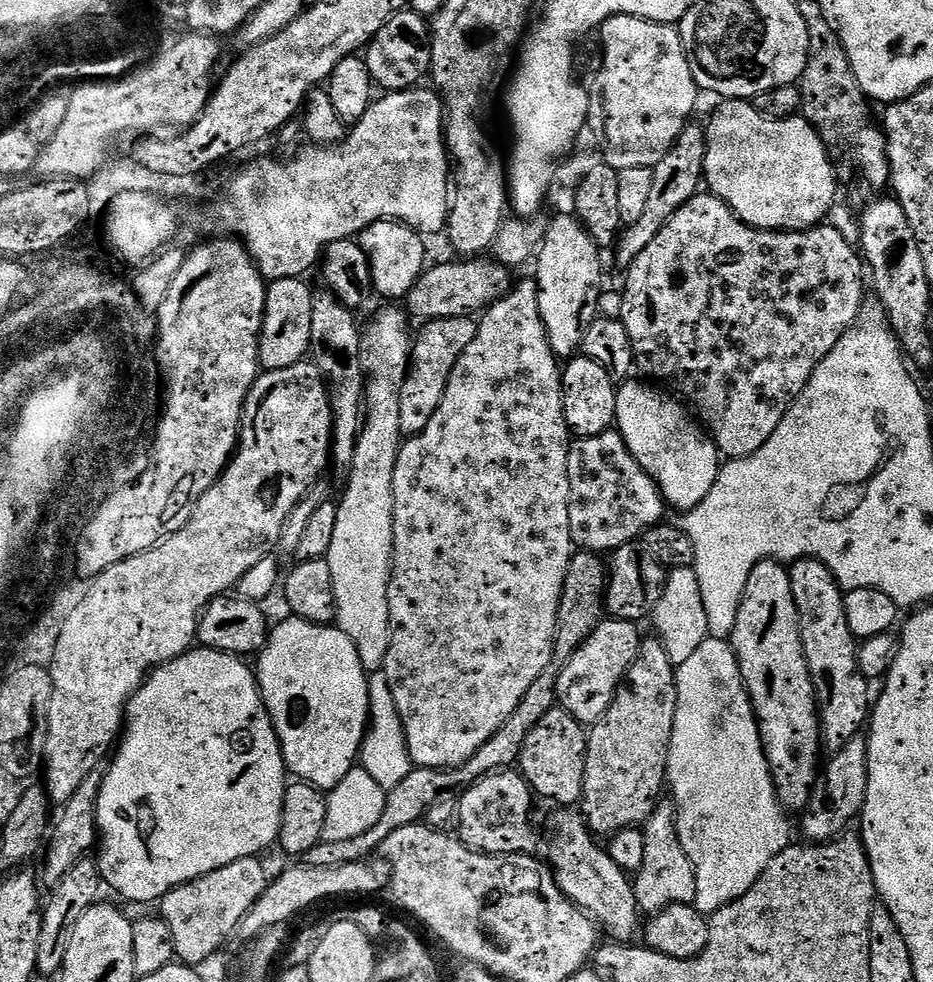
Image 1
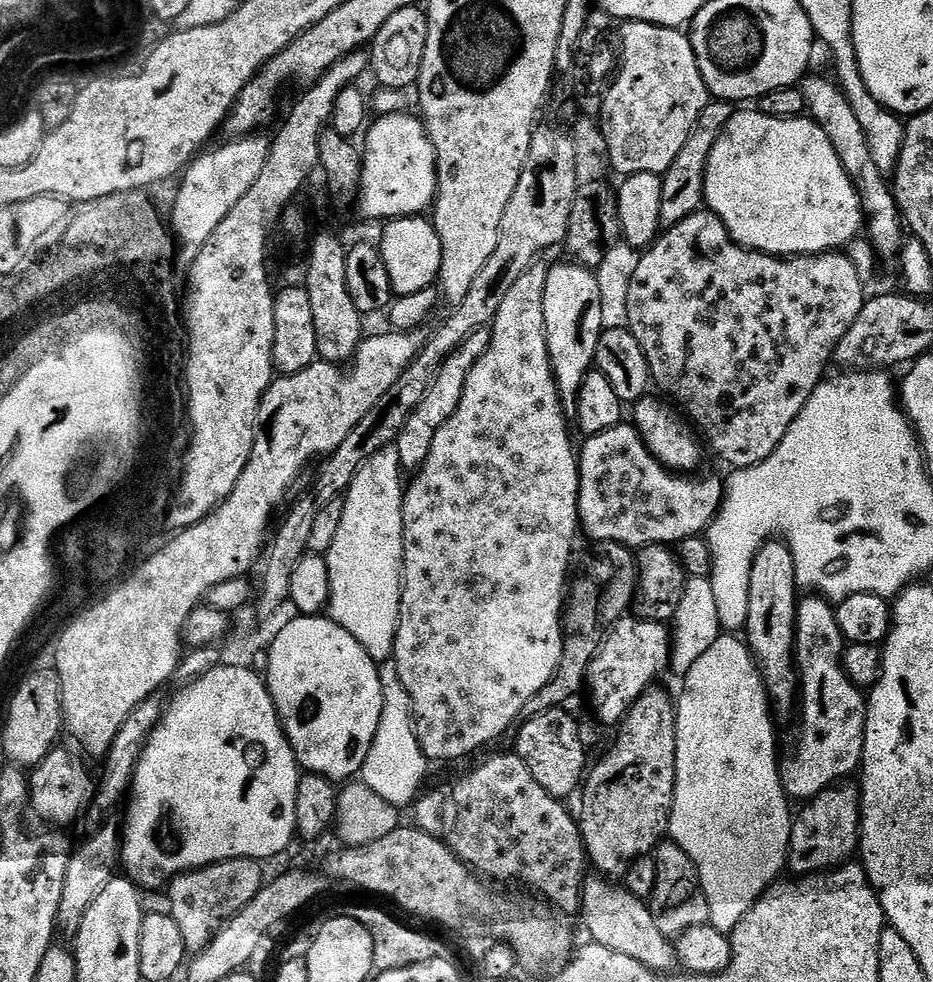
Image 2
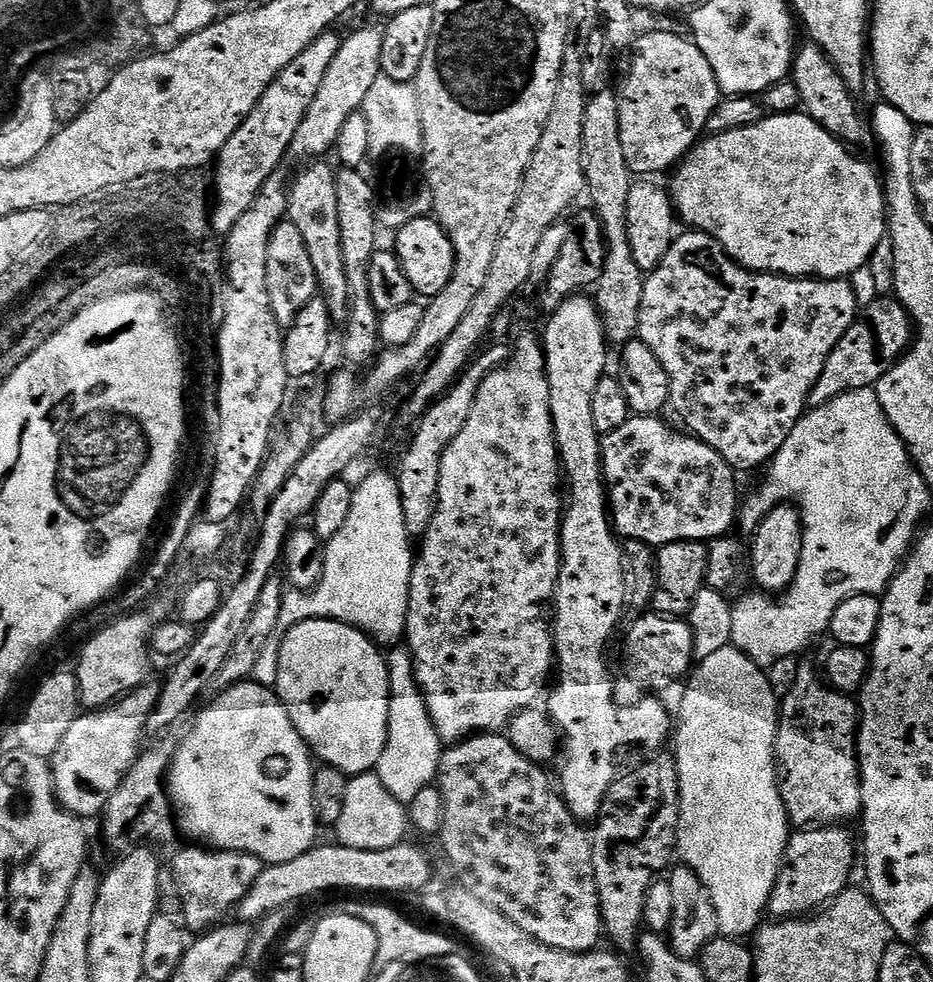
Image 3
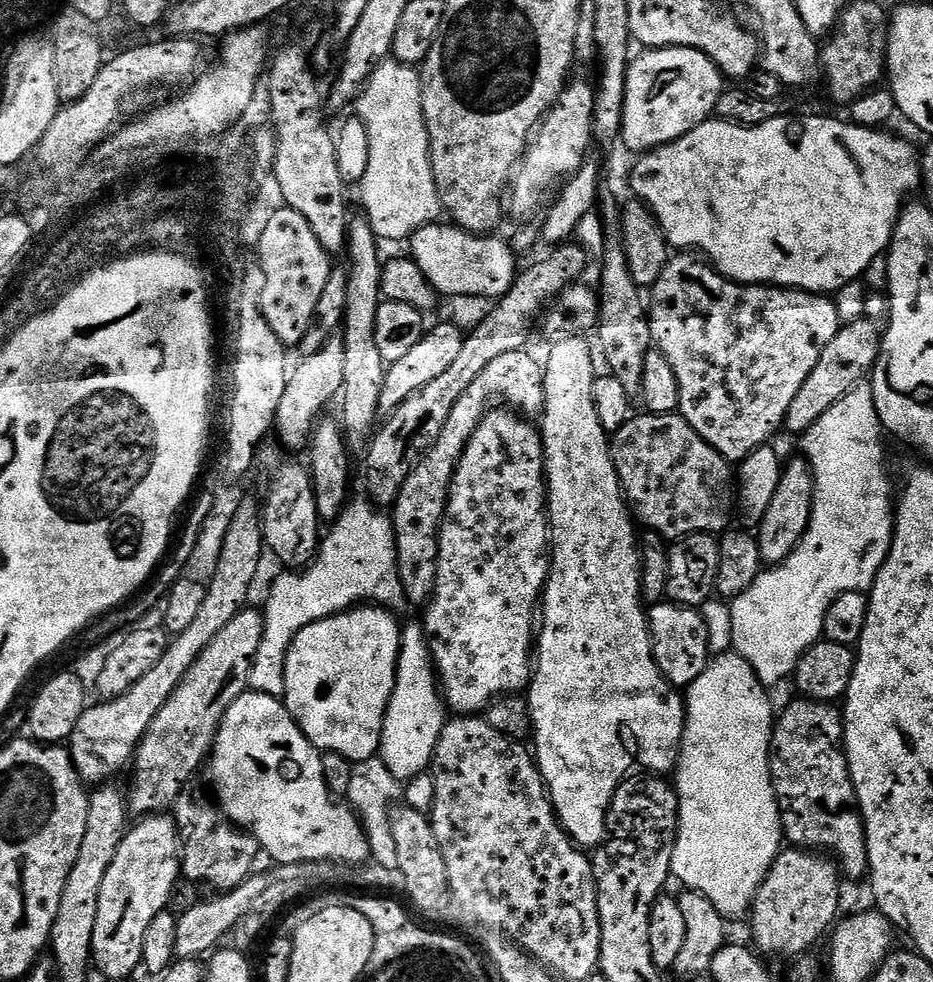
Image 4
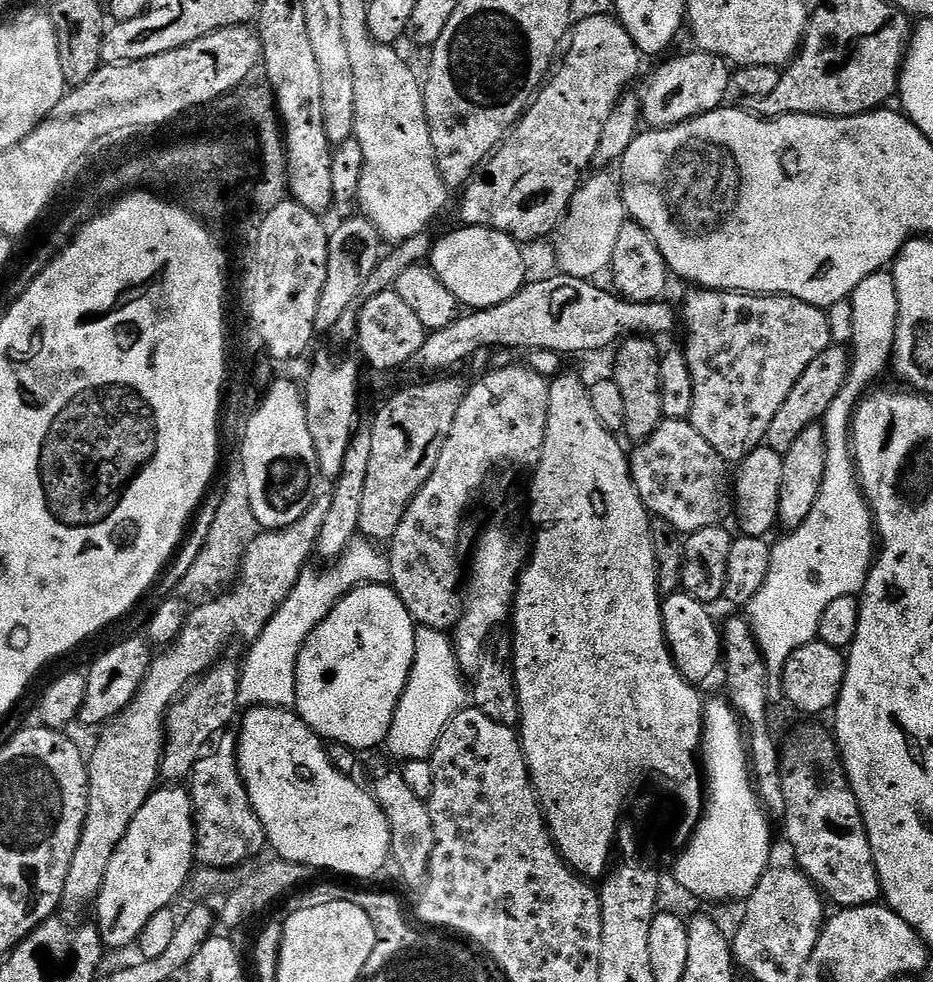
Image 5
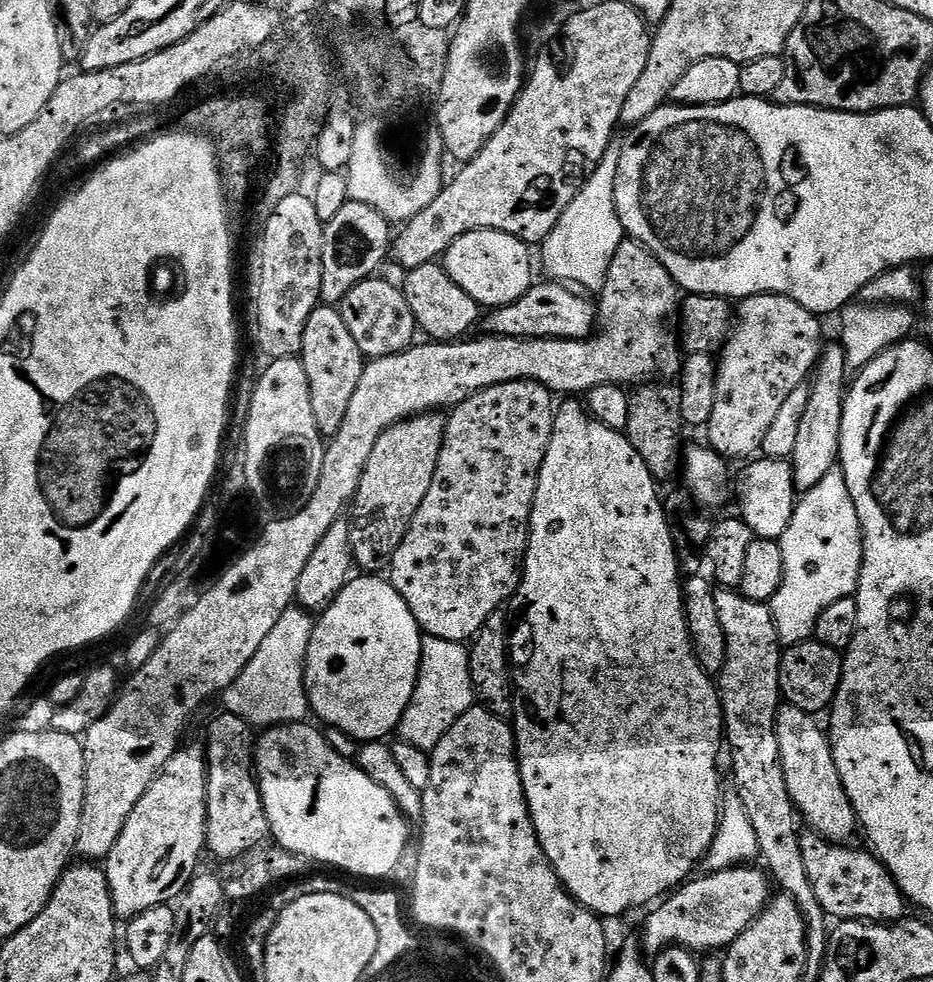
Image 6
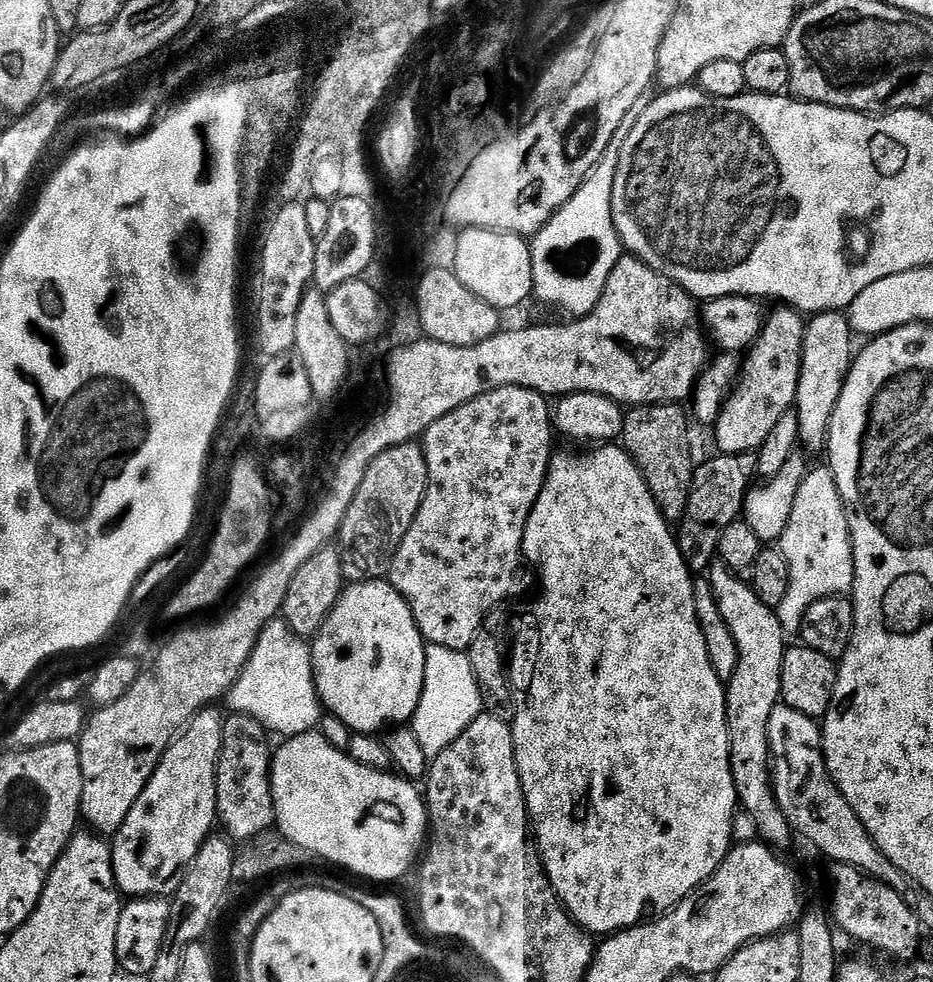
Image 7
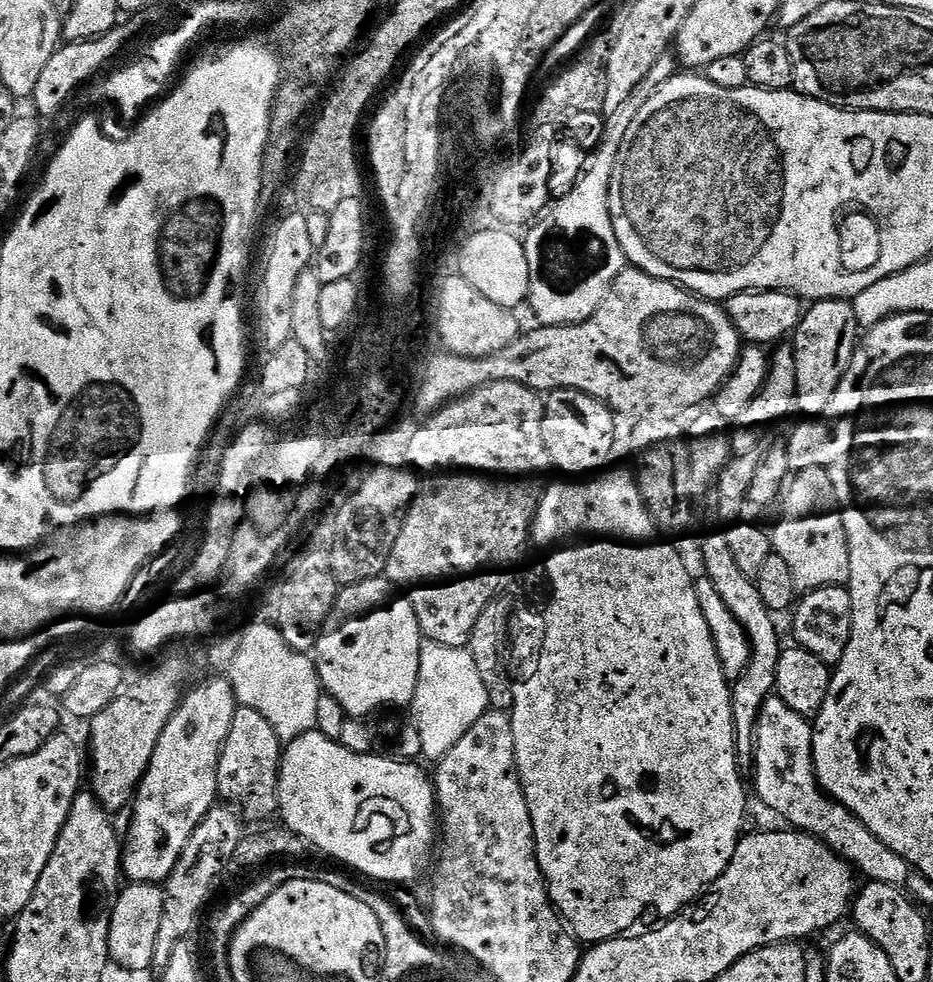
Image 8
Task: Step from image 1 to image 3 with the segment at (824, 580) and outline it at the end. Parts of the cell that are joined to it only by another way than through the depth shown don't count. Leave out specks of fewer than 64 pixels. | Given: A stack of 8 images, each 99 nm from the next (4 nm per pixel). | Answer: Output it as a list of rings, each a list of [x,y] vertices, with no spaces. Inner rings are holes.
[[[804,664],[801,666],[800,669],[796,672],[796,681],[792,684],[792,689],[789,690],[788,693],[783,693],[782,699],[779,701],[778,704],[778,723],[776,726],[776,785],[780,788],[780,797],[782,798],[782,802],[784,803],[784,809],[786,810],[786,814],[788,815],[789,821],[793,825],[796,826],[840,826],[843,825],[845,822],[844,820],[852,820],[861,815],[860,807],[862,806],[862,794],[860,793],[860,761],[858,759],[858,704],[855,699],[849,693],[846,692],[839,692],[837,688],[832,687],[831,684],[825,682],[822,679],[821,673],[819,671],[816,672],[814,669],[811,668],[810,665]]]

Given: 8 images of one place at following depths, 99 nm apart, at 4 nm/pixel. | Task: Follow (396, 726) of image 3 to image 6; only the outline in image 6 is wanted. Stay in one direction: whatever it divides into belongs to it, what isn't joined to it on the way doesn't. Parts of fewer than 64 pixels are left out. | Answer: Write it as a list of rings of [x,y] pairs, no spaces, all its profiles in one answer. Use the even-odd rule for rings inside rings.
[[[430,635],[423,637],[424,657],[420,660],[420,683],[412,706],[404,715],[402,733],[408,744],[421,748],[424,754],[431,753],[436,743],[444,737],[453,724],[473,707],[474,689],[472,672],[468,669],[469,649],[464,644],[446,642]]]

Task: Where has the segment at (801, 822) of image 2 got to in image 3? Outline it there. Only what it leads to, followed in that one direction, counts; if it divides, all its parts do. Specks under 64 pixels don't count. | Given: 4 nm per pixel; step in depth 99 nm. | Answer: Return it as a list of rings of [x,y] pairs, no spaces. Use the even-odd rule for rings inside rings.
[[[808,826],[796,830],[788,837],[784,848],[784,857],[778,870],[776,885],[772,897],[768,899],[767,911],[776,918],[800,918],[805,914],[815,913],[825,907],[838,893],[849,887],[852,876],[852,863],[857,863],[858,848],[852,845],[852,836],[844,826]]]

